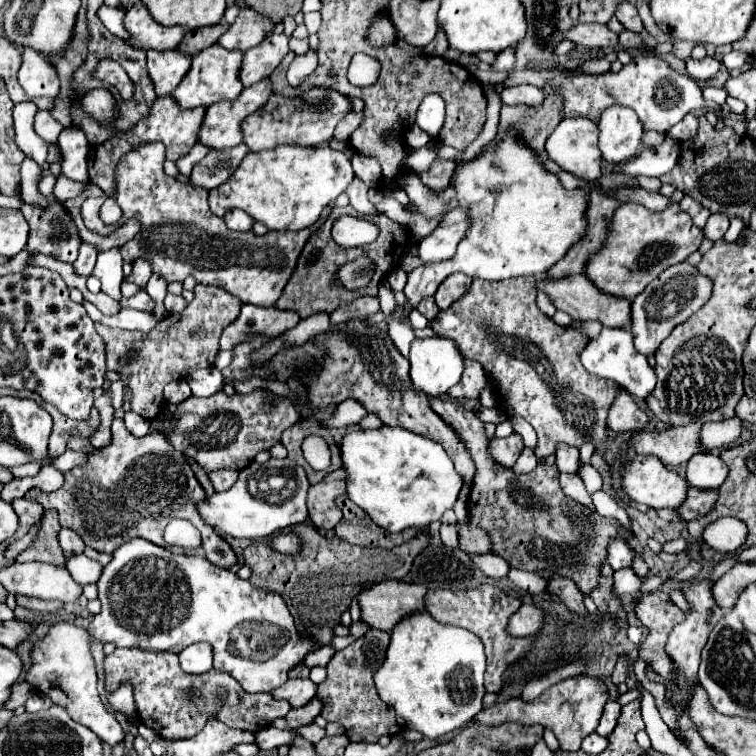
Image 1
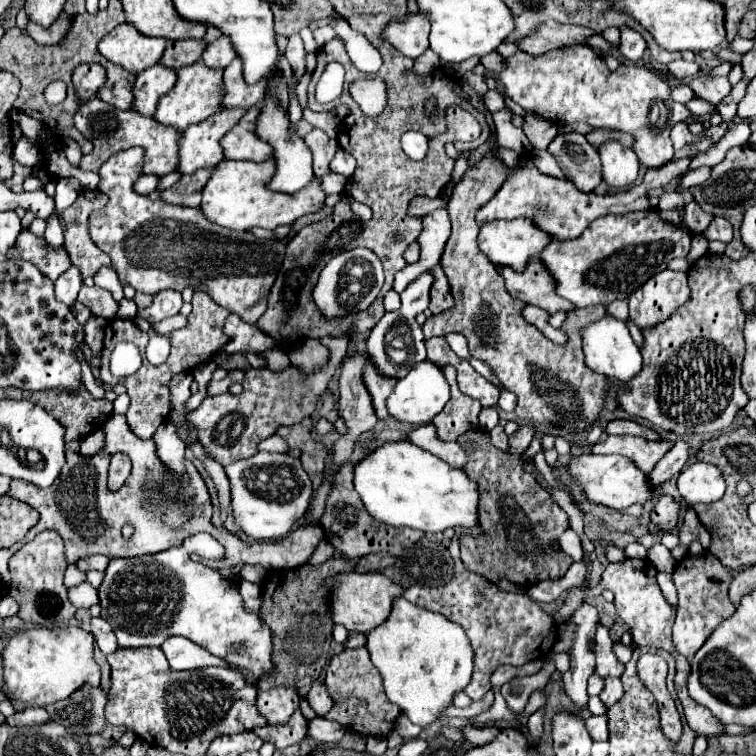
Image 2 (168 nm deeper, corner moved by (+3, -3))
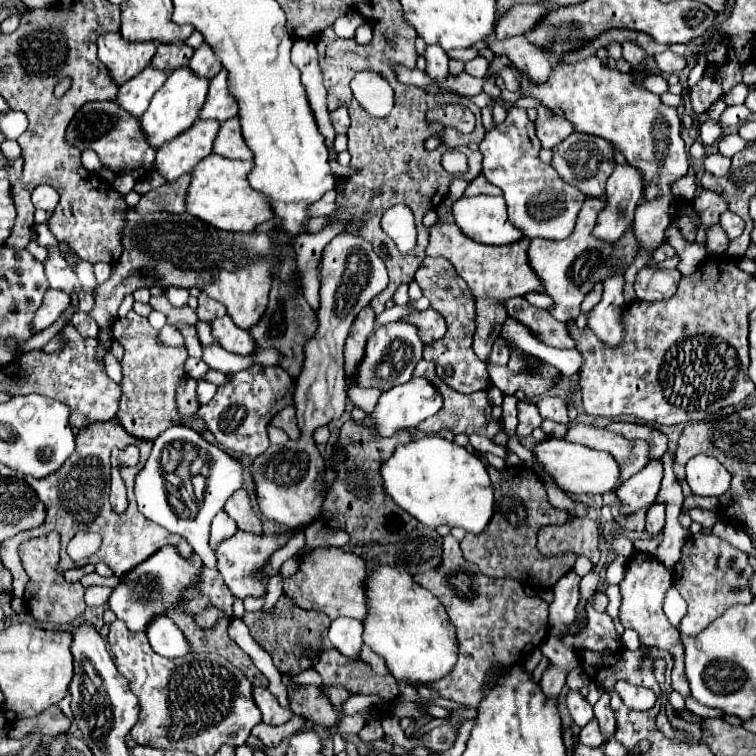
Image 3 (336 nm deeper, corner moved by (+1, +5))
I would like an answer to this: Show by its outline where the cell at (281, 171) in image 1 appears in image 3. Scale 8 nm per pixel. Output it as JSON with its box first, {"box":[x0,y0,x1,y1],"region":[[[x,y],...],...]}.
{"box":[186,154,272,232],"region":[[[216,154],[206,156],[192,170],[192,182],[186,192],[186,212],[194,214],[202,222],[218,230],[252,232],[258,224],[272,218],[272,210],[268,198],[250,188],[246,178],[250,170],[252,170],[252,162],[228,160]]]}

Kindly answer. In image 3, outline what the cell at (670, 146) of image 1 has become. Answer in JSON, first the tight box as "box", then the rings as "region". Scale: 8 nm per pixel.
{"box":[720,104,752,133],"region":[[[744,104],[729,106],[720,118],[720,125],[723,133],[729,133],[727,132],[727,128],[732,129],[738,127],[751,115],[752,112]]]}

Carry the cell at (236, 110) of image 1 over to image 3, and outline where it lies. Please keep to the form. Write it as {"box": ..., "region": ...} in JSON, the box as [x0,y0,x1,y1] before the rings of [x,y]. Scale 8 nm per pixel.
{"box":[154,120,220,182],"region":[[[198,120],[186,134],[172,138],[166,146],[156,150],[154,170],[168,182],[190,172],[202,158],[212,152],[214,138],[220,124],[214,120]]]}

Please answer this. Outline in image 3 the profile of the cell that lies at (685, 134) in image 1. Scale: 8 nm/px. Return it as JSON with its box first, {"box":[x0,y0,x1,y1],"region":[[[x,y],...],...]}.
{"box":[718,134,748,156],"region":[[[728,134],[728,136],[720,138],[720,142],[718,142],[718,150],[724,156],[734,156],[734,154],[742,152],[746,146],[748,146],[748,142],[744,138],[740,138],[738,134]]]}

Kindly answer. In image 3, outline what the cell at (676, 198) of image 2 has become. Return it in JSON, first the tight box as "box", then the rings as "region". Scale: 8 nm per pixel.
{"box":[706,226,730,254],"region":[[[712,226],[708,230],[708,242],[706,242],[706,250],[710,254],[724,254],[726,252],[726,246],[730,244],[726,232],[720,228],[720,226]]]}

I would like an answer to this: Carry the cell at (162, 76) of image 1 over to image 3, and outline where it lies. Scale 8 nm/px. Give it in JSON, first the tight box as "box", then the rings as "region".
{"box":[116,68,166,118],"region":[[[144,68],[138,76],[128,80],[126,84],[120,86],[116,102],[132,116],[140,118],[144,110],[148,108],[152,96],[156,90],[166,82],[166,72],[160,72],[156,68]]]}

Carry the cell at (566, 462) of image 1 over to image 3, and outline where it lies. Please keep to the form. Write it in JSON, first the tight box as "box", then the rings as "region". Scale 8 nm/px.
{"box":[516,400,542,436],"region":[[[526,400],[518,402],[518,420],[520,420],[518,430],[516,430],[518,436],[530,436],[532,430],[542,424],[542,416],[540,416],[536,404],[526,402]]]}

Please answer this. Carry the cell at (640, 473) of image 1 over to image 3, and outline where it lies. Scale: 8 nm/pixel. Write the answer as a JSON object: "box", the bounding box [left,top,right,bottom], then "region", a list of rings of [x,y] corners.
{"box":[534,438,618,494],"region":[[[546,438],[534,446],[534,458],[566,494],[604,494],[616,490],[618,486],[618,464],[608,452],[598,452],[560,438]]]}

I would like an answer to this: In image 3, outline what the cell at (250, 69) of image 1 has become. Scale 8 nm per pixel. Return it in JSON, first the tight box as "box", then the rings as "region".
{"box":[200,70,238,122],"region":[[[222,70],[212,82],[210,82],[210,90],[206,96],[206,104],[200,110],[200,120],[216,120],[216,122],[224,122],[228,118],[234,118],[238,114],[238,106],[234,102],[234,98],[228,94],[226,88],[226,78],[228,72]]]}

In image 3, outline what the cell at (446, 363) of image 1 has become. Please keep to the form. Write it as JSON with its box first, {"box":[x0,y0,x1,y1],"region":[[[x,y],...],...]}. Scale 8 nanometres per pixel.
{"box":[370,378,442,436],"region":[[[412,378],[406,384],[400,384],[388,392],[382,392],[374,414],[370,416],[372,418],[370,428],[374,428],[378,436],[392,436],[398,430],[416,428],[422,420],[434,416],[440,408],[442,408],[442,396],[438,394],[438,390],[426,378]]]}

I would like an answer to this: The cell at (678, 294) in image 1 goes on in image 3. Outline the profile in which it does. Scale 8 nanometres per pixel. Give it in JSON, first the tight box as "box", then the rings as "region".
{"box":[634,268,680,302],"region":[[[644,268],[638,272],[634,290],[640,300],[656,302],[670,298],[680,282],[680,272],[678,270],[654,270],[654,268]]]}

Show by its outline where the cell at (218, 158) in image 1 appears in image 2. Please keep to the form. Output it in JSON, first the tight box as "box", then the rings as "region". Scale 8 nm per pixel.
{"box":[160,166,214,206],"region":[[[214,166],[200,168],[192,174],[184,174],[172,188],[166,188],[160,198],[164,202],[180,204],[180,206],[200,206],[202,188],[206,186],[208,178],[212,176],[212,170],[214,170]]]}

